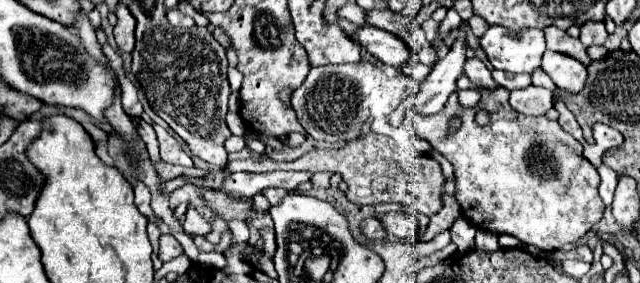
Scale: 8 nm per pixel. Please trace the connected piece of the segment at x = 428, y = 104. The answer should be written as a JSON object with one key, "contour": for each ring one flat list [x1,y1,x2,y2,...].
{"contour":[[462,22,450,52,434,64,428,78,420,84,416,92,416,112,424,116,438,112,446,104,448,96,456,90,456,80,462,74,466,62,466,26,468,22]]}

